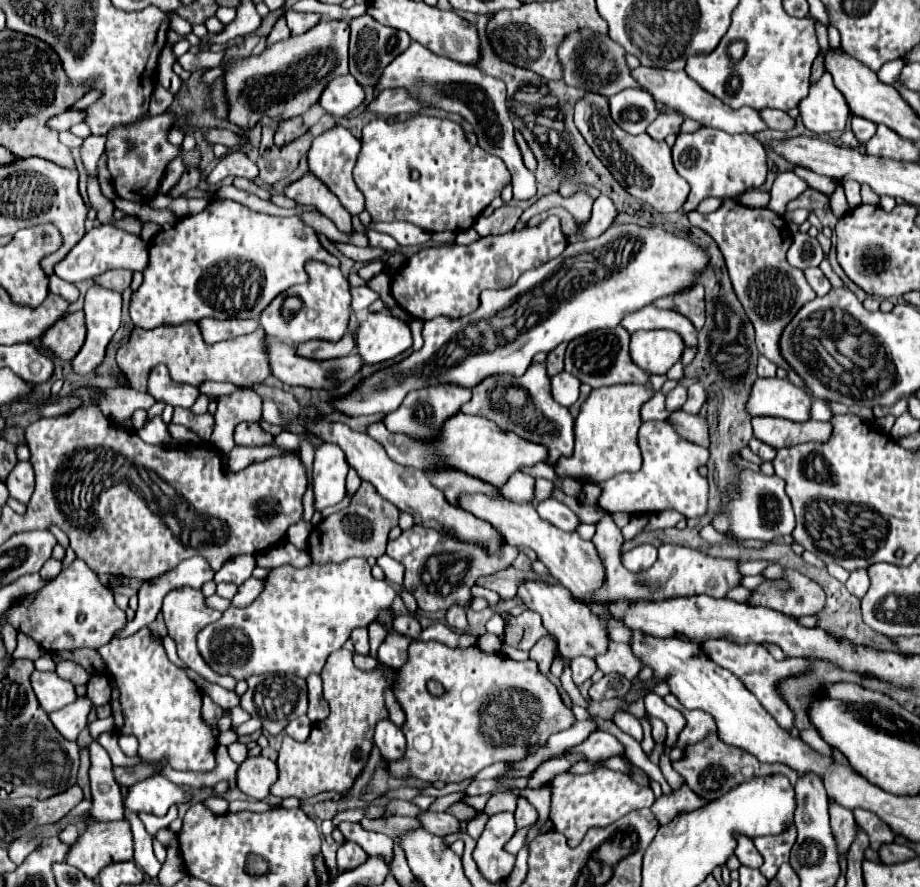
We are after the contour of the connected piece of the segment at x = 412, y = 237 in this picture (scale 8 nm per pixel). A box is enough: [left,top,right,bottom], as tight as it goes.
[370,222,430,246]

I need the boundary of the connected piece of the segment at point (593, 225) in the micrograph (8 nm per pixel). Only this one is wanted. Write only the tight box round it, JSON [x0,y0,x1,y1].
[568,194,616,244]

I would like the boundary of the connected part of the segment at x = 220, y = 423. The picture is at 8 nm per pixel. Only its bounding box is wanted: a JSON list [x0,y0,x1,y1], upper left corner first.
[210,388,262,454]

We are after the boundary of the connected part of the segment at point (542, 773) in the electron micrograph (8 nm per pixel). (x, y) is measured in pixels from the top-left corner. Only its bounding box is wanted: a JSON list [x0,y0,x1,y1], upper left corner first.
[528,754,584,788]

